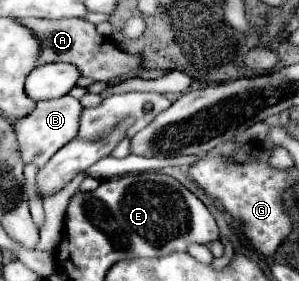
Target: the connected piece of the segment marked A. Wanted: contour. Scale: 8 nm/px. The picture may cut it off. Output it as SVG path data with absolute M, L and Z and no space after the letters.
M21 18L17 20L25 28L29 28L35 38L41 42L41 52L37 62L47 64L47 62L69 62L79 68L81 76L87 76L97 82L107 82L109 78L115 76L125 76L129 72L137 72L139 78L159 78L165 72L147 72L139 70L139 56L129 56L121 52L113 42L107 38L99 36L95 26L87 20L79 18L61 18L61 20L47 20L47 18Z

